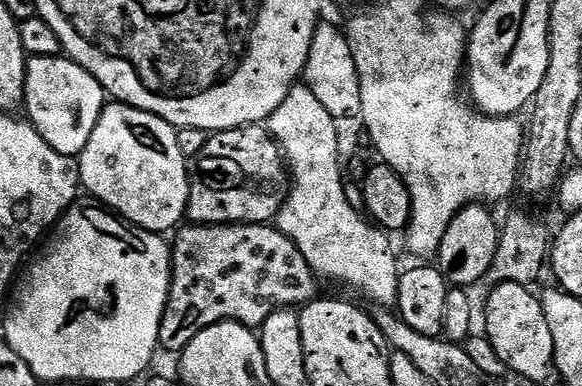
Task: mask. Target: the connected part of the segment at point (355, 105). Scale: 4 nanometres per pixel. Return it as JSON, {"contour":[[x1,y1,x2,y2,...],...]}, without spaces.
{"contour":[[328,21,318,24,315,37,312,38,311,50,307,57,307,65,302,75,304,86,311,89,323,104,323,109,330,113,333,119,358,120,362,113,362,94,359,90,359,75,352,56,350,43,345,37,344,30]]}

